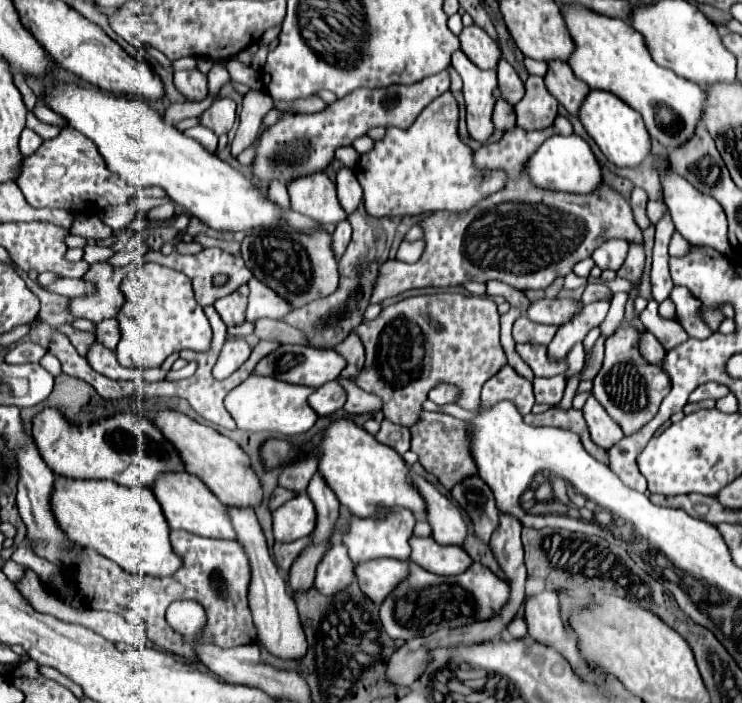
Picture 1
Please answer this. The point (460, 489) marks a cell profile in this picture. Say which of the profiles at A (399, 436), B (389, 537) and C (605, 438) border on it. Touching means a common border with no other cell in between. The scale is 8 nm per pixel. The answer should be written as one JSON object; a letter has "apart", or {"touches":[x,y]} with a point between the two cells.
{"A":"apart","B":"apart","C":"apart"}

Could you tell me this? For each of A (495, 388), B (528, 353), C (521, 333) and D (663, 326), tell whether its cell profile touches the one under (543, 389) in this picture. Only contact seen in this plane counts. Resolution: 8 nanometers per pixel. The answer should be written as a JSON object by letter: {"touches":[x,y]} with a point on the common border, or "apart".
{"A":{"touches":[533,392]},"B":{"touches":[549,376]},"C":"apart","D":"apart"}

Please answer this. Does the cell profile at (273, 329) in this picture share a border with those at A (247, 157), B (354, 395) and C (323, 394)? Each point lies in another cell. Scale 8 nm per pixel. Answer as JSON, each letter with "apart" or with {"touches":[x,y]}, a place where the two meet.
{"A":"apart","B":"apart","C":"apart"}

